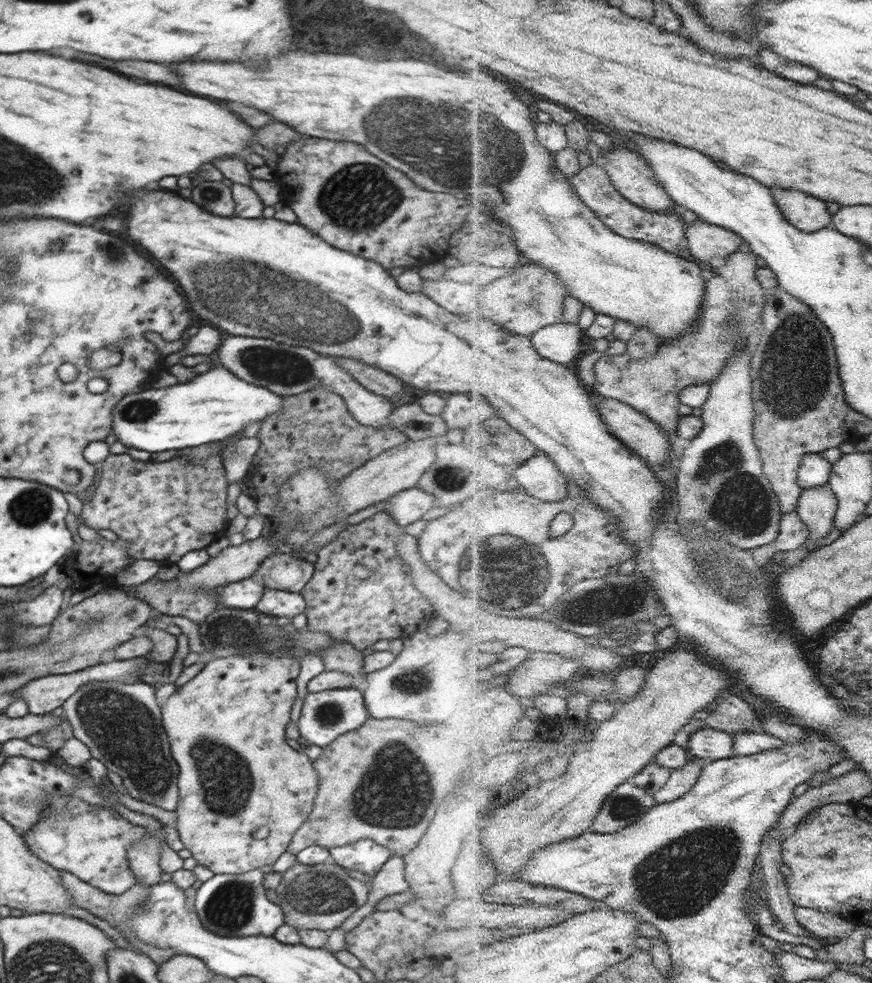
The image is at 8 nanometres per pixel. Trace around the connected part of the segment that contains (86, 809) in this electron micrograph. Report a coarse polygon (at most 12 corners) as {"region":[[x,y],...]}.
{"region":[[50,795],[34,856],[106,894],[137,884],[148,834],[112,807]]}

